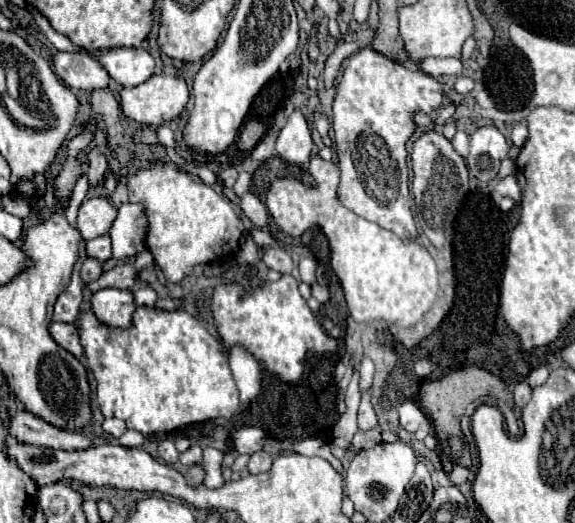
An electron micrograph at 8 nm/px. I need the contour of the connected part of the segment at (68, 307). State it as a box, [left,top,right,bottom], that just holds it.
[53,241,85,323]

